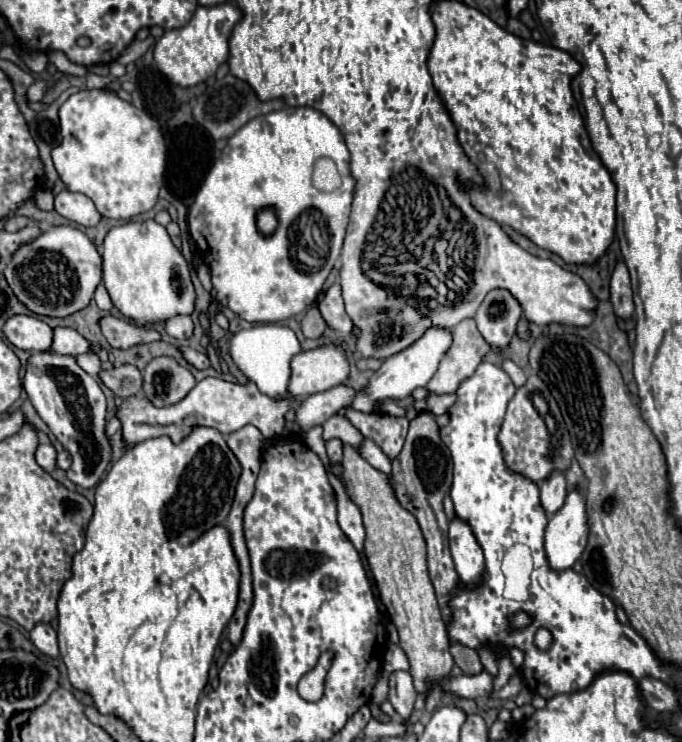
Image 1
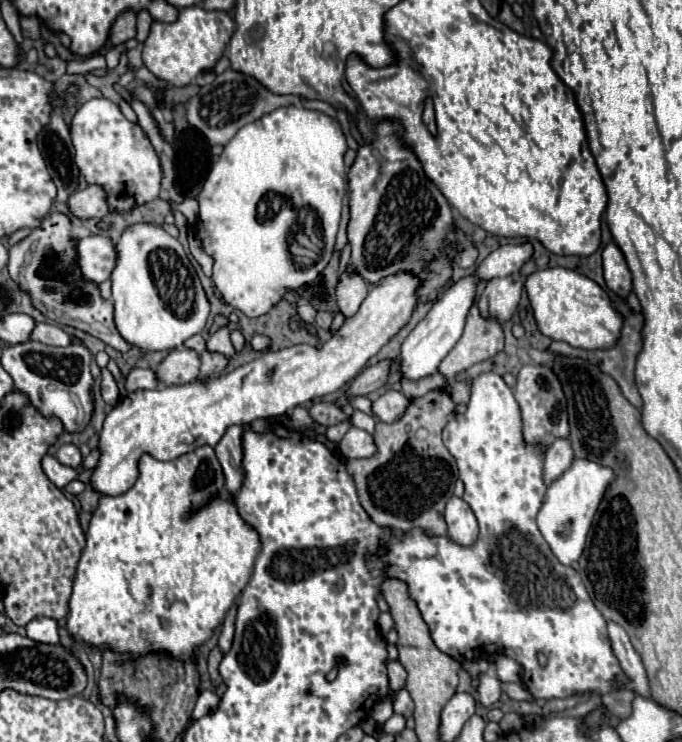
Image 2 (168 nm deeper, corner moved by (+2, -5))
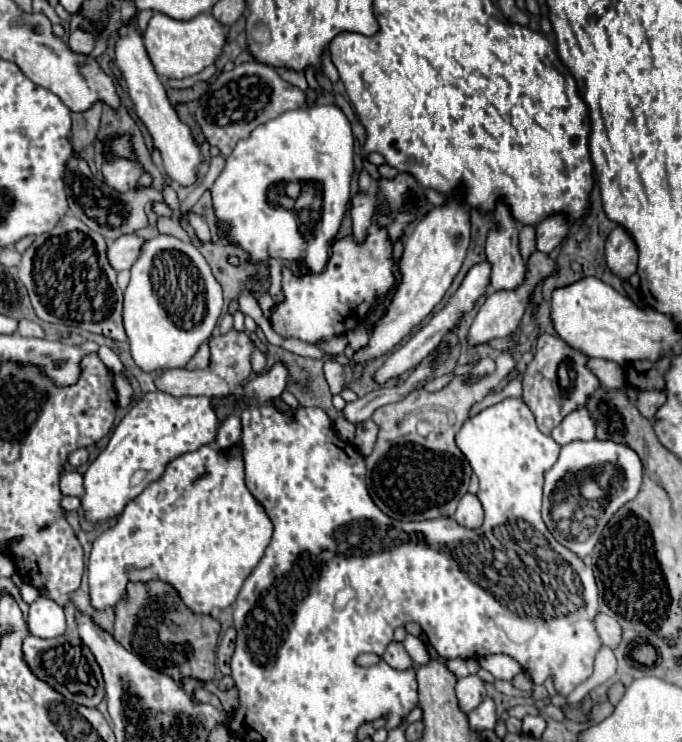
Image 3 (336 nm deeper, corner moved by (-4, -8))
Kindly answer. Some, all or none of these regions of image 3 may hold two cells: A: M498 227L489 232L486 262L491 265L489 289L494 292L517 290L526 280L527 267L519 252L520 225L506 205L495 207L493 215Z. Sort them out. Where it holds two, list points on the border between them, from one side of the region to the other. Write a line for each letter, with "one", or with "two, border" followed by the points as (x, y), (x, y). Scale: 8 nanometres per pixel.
A: one

